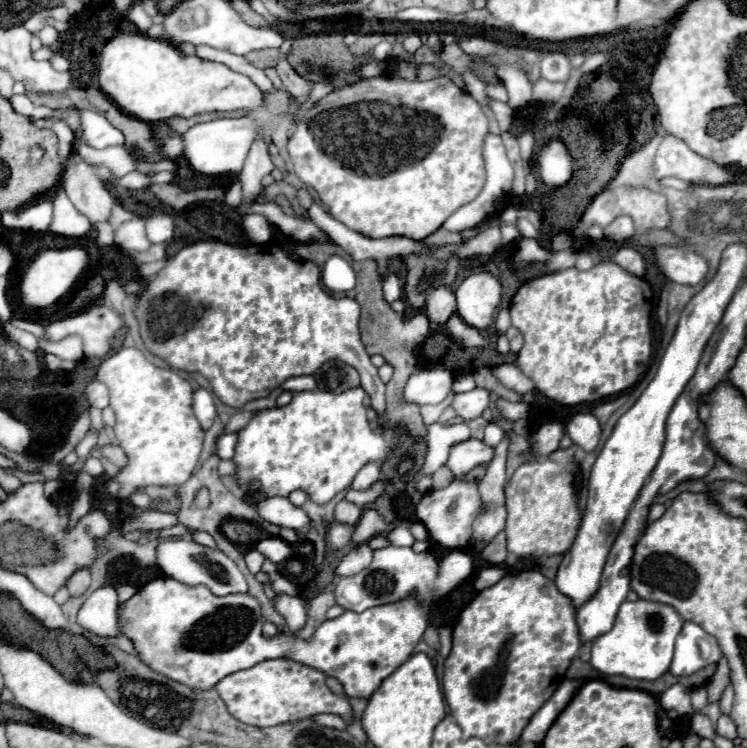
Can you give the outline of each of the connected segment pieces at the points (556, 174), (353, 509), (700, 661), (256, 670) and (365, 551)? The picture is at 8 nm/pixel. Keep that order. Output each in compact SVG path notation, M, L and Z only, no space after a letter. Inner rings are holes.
M560 140L548 142L548 186L562 186L570 180L570 160Z
M340 500L340 502L336 504L334 516L336 516L336 522L354 526L354 524L360 520L360 516L362 516L362 508L356 506L356 504L350 504L350 502L346 502L346 500Z
M684 622L684 628L676 638L672 674L694 674L708 664L716 664L720 656L722 650L714 636L694 622Z
M288 658L264 660L248 670L234 672L216 684L228 712L250 726L278 726L310 718L314 714L336 714L352 724L354 710L344 696L336 696L326 686L326 674Z
M360 544L358 548L354 548L350 554L346 554L342 558L342 562L336 568L336 574L338 576L354 576L356 572L362 572L372 562L372 552L374 550L368 544Z

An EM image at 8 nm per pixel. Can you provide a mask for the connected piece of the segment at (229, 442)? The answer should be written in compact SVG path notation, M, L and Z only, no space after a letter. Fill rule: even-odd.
M224 434L220 436L218 440L218 450L216 454L222 458L222 460L230 460L234 456L234 446L236 446L236 434Z

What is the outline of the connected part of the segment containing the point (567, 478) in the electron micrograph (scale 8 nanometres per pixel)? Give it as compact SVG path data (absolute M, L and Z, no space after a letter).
M576 446L568 450L556 450L548 458L522 464L506 486L506 498L510 498L510 510L506 520L506 548L512 558L542 558L552 554L564 554L578 532L580 510L576 508L576 496L572 486Z

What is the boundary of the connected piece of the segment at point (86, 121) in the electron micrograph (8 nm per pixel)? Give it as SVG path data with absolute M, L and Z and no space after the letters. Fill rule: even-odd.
M82 110L82 136L92 148L108 148L108 146L122 146L124 134L92 110Z

